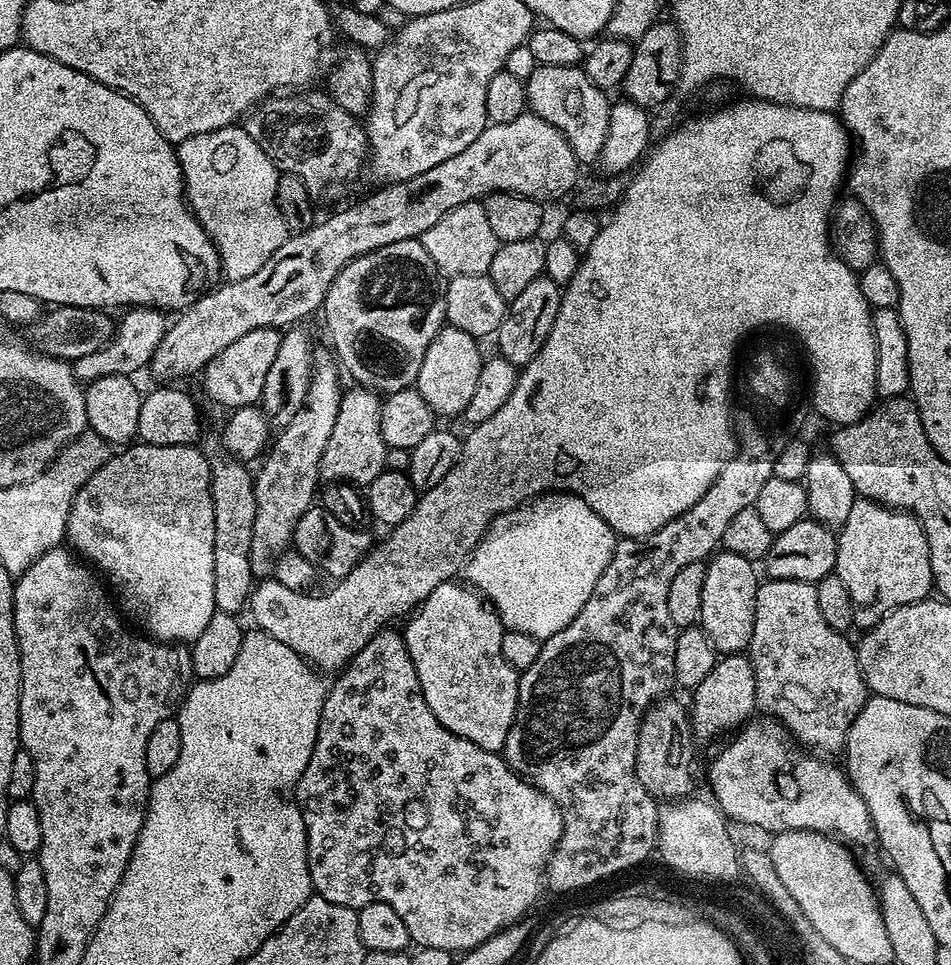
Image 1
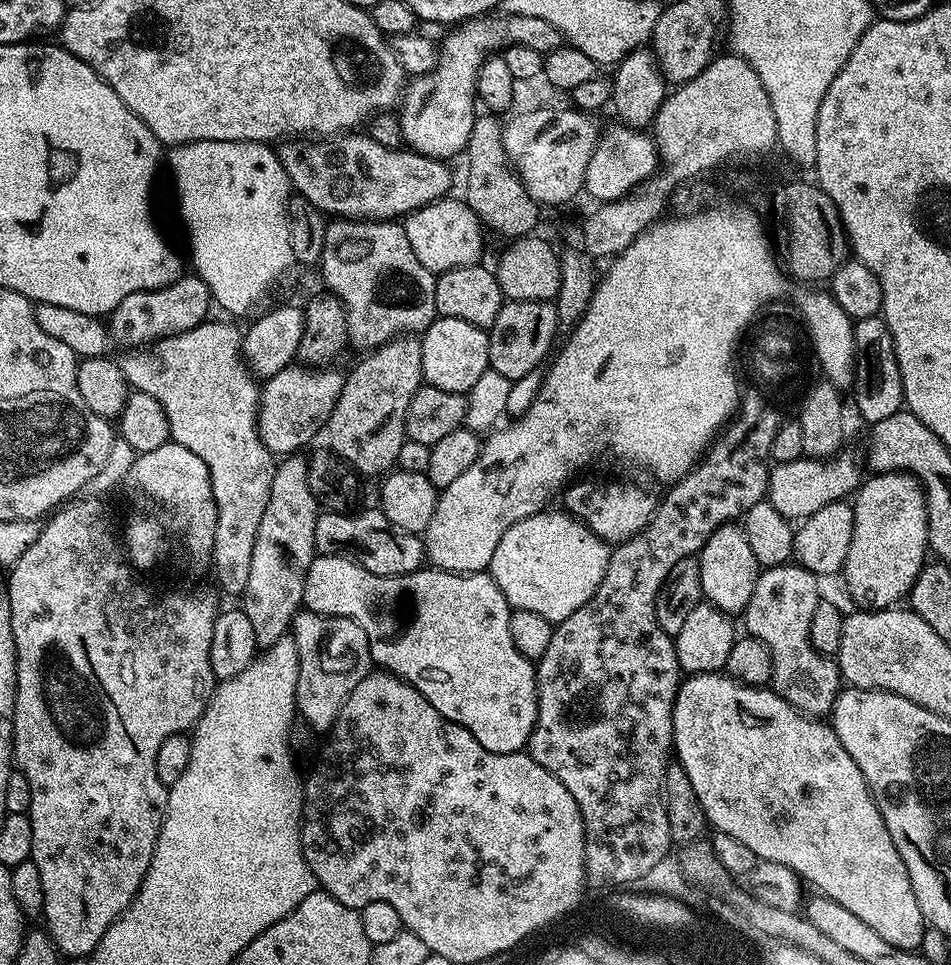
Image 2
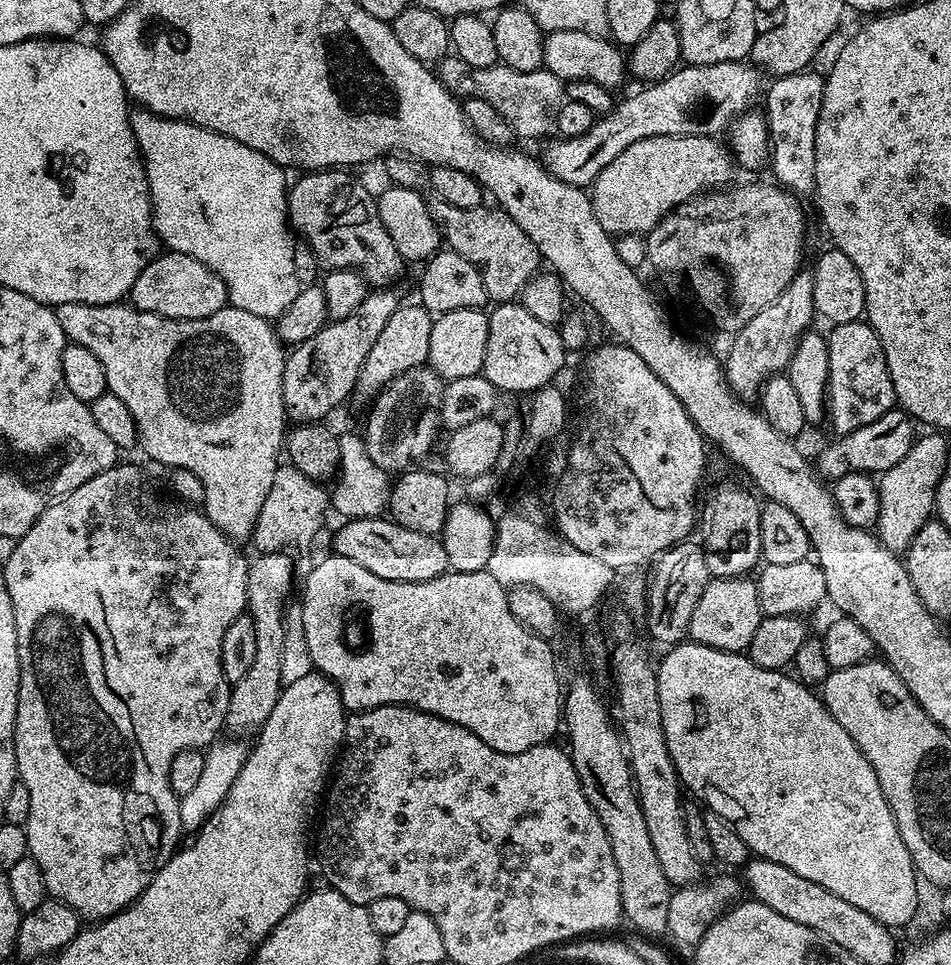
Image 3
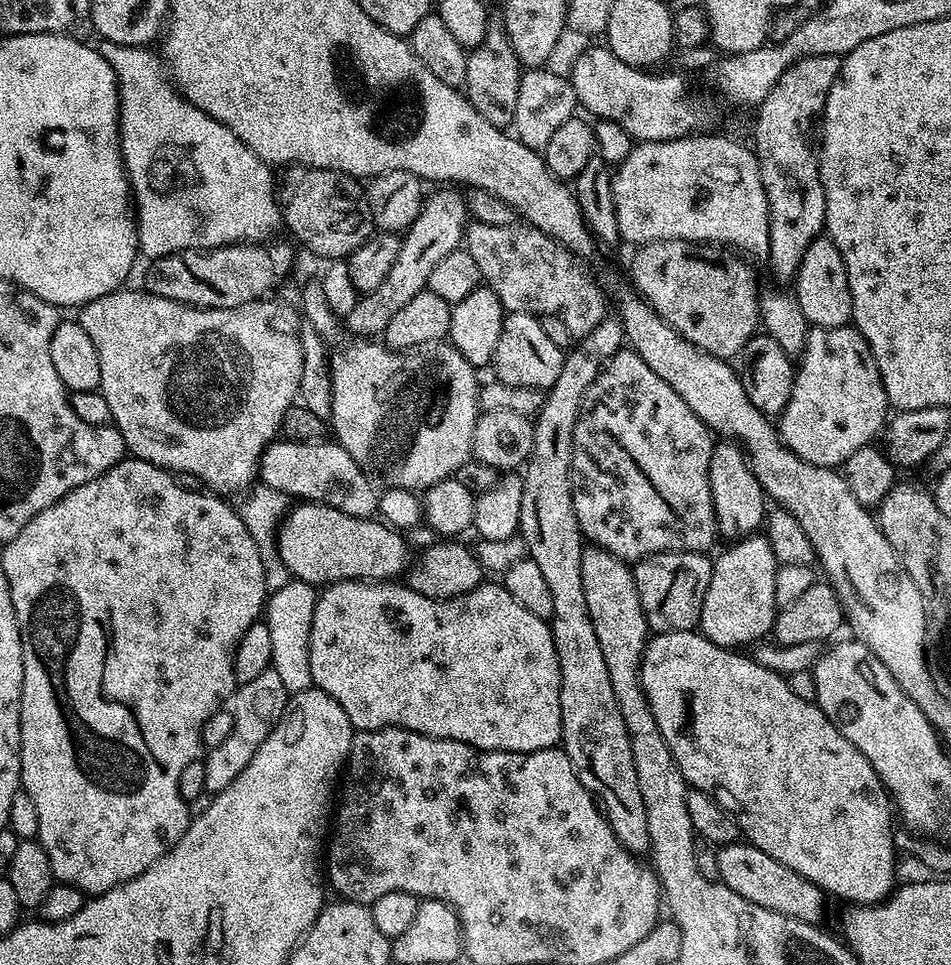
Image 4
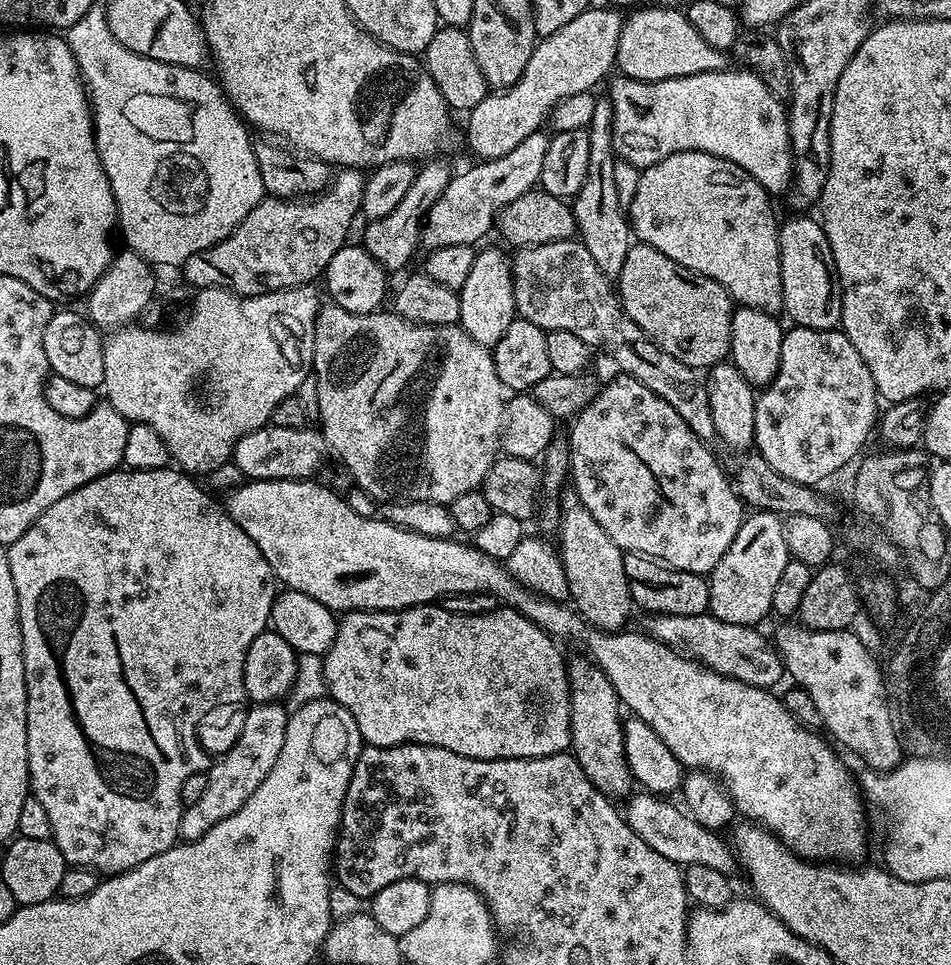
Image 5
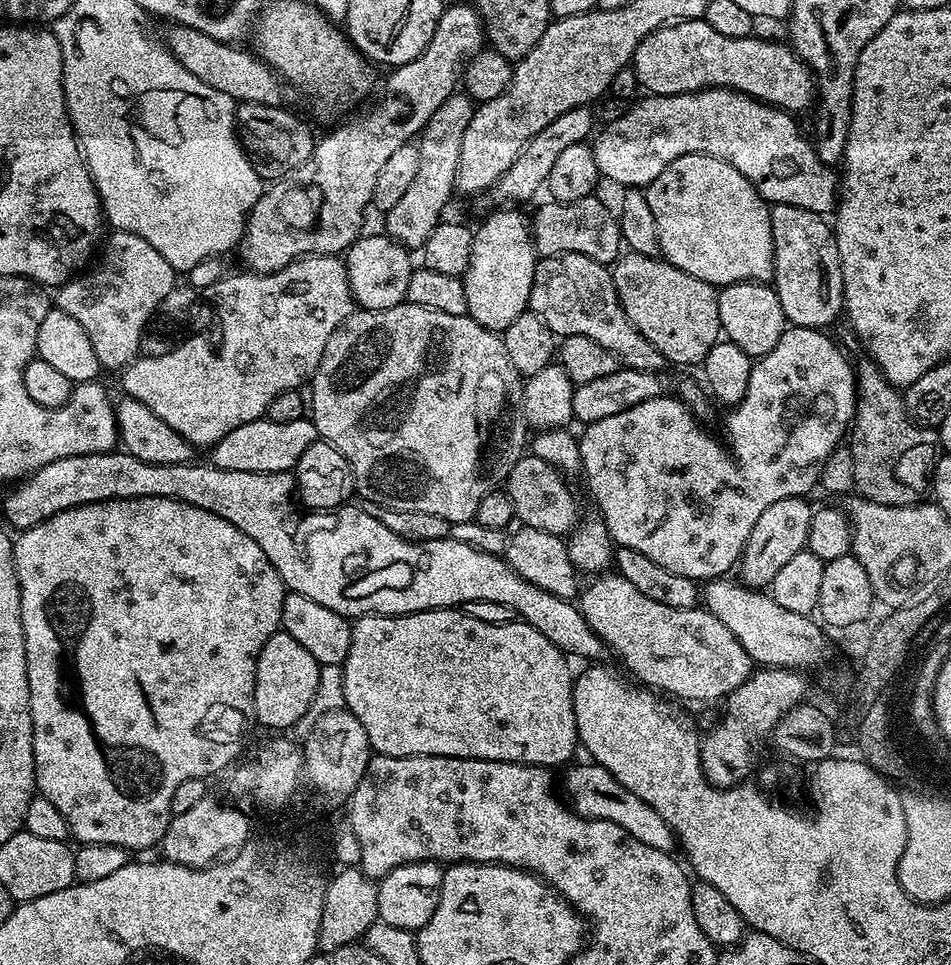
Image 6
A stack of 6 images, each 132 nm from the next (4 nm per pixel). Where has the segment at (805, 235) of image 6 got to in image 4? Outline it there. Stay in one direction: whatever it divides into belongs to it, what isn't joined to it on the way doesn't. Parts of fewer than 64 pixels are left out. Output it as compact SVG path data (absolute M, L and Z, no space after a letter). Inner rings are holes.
M821 234L806 246L806 254L802 254L800 265L794 281L794 295L798 306L802 306L802 314L806 314L809 325L817 328L843 328L852 318L852 299L850 298L850 282L846 278L846 266L842 262L842 254L838 246Z

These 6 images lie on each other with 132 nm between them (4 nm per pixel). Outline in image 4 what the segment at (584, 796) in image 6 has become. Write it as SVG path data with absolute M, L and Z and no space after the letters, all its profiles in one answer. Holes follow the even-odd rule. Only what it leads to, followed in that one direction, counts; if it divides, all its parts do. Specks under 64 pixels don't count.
M747 842L725 844L716 848L718 858L719 883L724 884L734 894L742 894L746 902L754 902L766 910L774 910L778 914L786 914L795 920L807 924L819 925L824 916L824 900L826 893L814 882L799 876L790 866L782 866L778 858L770 858L762 850L758 850Z

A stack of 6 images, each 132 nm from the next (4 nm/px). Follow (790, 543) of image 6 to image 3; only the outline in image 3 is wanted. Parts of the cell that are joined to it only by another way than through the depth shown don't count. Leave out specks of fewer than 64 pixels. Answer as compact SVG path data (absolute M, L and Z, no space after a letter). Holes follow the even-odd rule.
M748 576L712 578L709 579L706 590L702 590L698 606L694 606L694 618L690 618L688 636L702 646L723 652L743 653L750 646L750 638L754 638L754 630L758 630L761 619L755 579Z

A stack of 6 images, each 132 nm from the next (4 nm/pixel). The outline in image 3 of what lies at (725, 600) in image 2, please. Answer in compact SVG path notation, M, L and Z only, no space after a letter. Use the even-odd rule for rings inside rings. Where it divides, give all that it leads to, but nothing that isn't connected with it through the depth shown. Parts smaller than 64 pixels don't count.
M724 484L705 504L703 501L699 509L698 543L704 549L709 577L748 576L751 568L755 569L761 563L760 509L762 504L751 491L748 492L743 492L736 484Z

